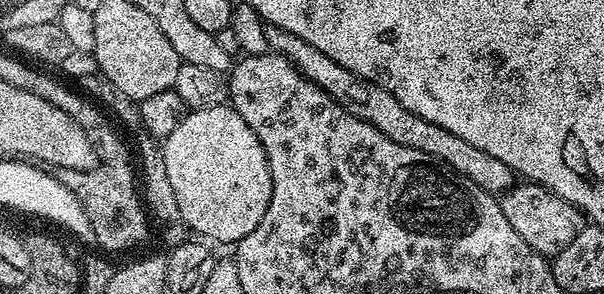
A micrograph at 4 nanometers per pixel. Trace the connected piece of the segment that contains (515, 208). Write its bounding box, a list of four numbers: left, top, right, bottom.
[499,182,587,257]

